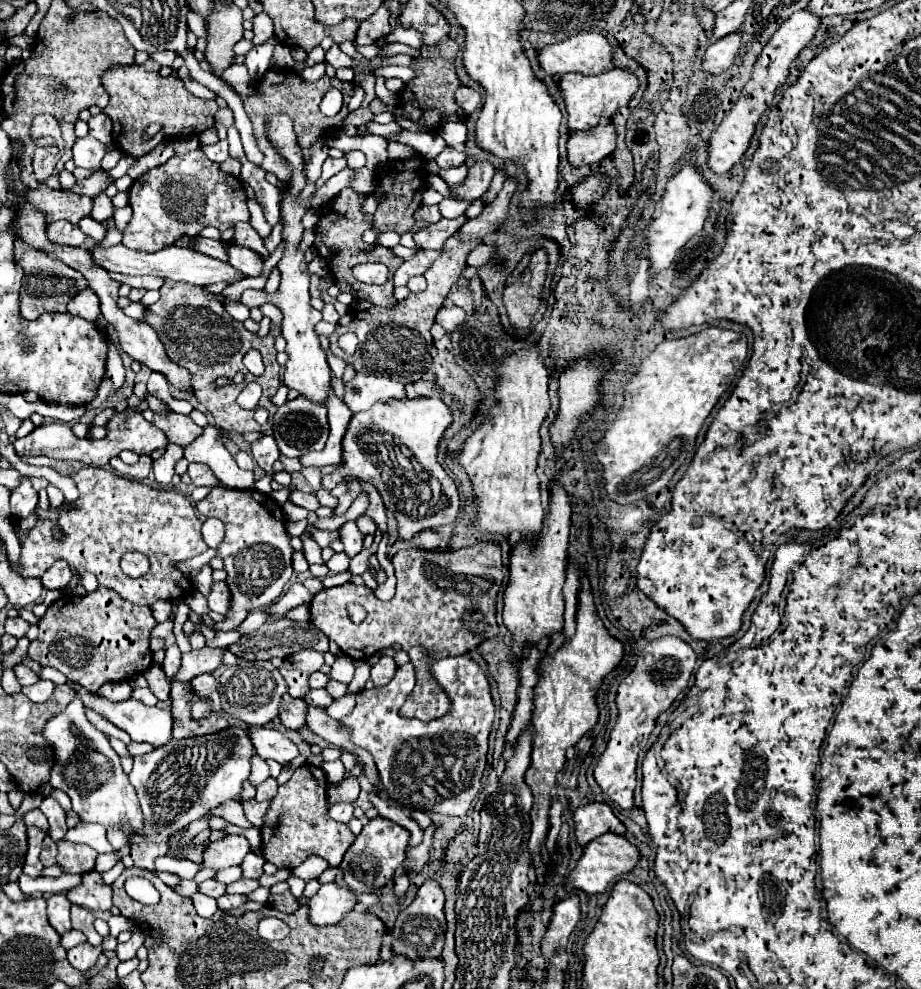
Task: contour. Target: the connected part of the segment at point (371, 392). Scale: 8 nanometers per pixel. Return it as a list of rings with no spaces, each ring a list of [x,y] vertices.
[[[356,374],[354,380],[346,384],[344,404],[352,412],[362,412],[362,410],[370,410],[374,402],[386,404],[390,400],[404,400],[404,398],[406,398],[406,386],[402,382]]]

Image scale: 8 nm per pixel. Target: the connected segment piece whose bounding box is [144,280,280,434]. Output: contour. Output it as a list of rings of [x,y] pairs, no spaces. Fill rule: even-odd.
[[[164,280],[164,286],[160,288],[160,300],[152,306],[146,308],[144,320],[158,332],[160,342],[166,348],[166,354],[170,356],[172,362],[184,366],[192,374],[192,388],[194,396],[198,398],[200,404],[206,406],[206,410],[214,416],[214,422],[222,430],[234,430],[238,434],[248,434],[248,432],[266,432],[273,428],[273,415],[278,406],[272,404],[272,398],[280,386],[280,364],[276,362],[276,348],[274,348],[274,338],[268,336],[256,336],[254,332],[246,330],[242,322],[234,320],[224,304],[218,300],[216,294],[208,292],[202,286],[194,284],[184,284],[184,282],[174,282],[174,280]],[[248,348],[262,350],[264,366],[266,372],[262,376],[254,376],[246,370],[242,364],[242,356]],[[236,372],[242,372],[246,376],[244,384],[248,382],[258,382],[262,386],[262,406],[270,412],[266,424],[258,424],[254,420],[254,410],[244,410],[236,404],[236,396],[240,394],[244,384],[228,384],[218,388],[216,378],[234,378]]]

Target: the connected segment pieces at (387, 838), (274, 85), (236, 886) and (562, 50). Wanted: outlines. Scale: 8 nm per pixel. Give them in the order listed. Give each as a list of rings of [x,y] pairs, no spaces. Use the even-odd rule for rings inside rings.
[[[380,816],[370,820],[362,828],[362,832],[356,836],[352,846],[346,850],[344,860],[340,864],[340,870],[344,872],[346,884],[358,894],[360,892],[376,892],[376,890],[380,890],[394,876],[394,872],[402,866],[402,862],[406,860],[408,840],[410,840],[408,830],[404,830],[398,824],[394,824],[392,820],[384,820]]]
[[[280,68],[280,70],[266,70],[266,74],[262,76],[262,80],[256,82],[256,94],[244,98],[244,108],[248,118],[252,120],[256,144],[258,144],[260,152],[264,154],[264,164],[262,164],[262,168],[264,168],[266,172],[276,174],[280,182],[286,182],[292,172],[291,166],[276,152],[276,148],[272,146],[272,142],[270,142],[268,136],[266,136],[266,122],[269,118],[276,116],[276,114],[286,114],[286,116],[290,116],[290,120],[294,122],[294,132],[296,132],[296,136],[298,136],[298,146],[302,148],[302,156],[304,156],[304,164],[306,164],[306,162],[310,160],[312,144],[314,144],[316,140],[320,140],[322,136],[332,136],[332,132],[334,132],[336,128],[340,128],[342,122],[348,118],[348,114],[350,114],[350,112],[348,112],[348,102],[350,102],[352,94],[354,94],[354,82],[342,82],[342,80],[338,80],[336,76],[330,78],[328,74],[324,74],[318,82],[306,82],[306,80],[302,80],[294,70],[282,70],[282,68]],[[328,86],[338,88],[338,90],[342,92],[342,96],[344,96],[344,106],[342,106],[342,110],[340,110],[336,116],[332,116],[332,118],[328,118],[328,116],[324,116],[324,114],[320,112],[320,100],[322,100],[322,94],[326,92]]]
[[[242,878],[242,880],[234,882],[234,884],[230,884],[230,886],[226,888],[226,892],[228,892],[228,894],[250,894],[250,892],[254,892],[258,886],[260,886],[258,880],[246,880],[246,878]]]
[[[580,32],[562,42],[540,50],[540,66],[544,72],[562,76],[568,72],[602,74],[612,70],[612,44],[600,32]]]

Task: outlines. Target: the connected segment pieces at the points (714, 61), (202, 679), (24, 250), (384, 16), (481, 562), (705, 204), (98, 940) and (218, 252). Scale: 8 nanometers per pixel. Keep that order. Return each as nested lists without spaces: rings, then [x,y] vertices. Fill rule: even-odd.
[[[732,32],[706,48],[702,70],[708,74],[720,74],[732,66],[736,56],[742,50],[742,34]]]
[[[200,674],[200,676],[192,678],[190,686],[192,686],[192,690],[196,690],[196,694],[212,700],[212,709],[215,712],[220,712],[222,716],[226,716],[221,710],[221,699],[218,691],[219,683],[212,674]]]
[[[14,242],[14,260],[24,270],[22,290],[20,290],[20,310],[24,318],[36,320],[44,312],[66,312],[68,300],[72,300],[78,292],[88,288],[88,280],[84,280],[78,270],[72,270],[60,260],[48,258],[44,252],[28,246],[26,242]]]
[[[380,6],[370,18],[360,22],[360,28],[356,32],[356,44],[366,46],[366,44],[374,44],[376,40],[388,36],[392,32],[388,18],[390,18],[388,6]]]
[[[480,542],[460,550],[408,548],[392,556],[392,566],[398,578],[392,600],[382,602],[368,586],[346,582],[336,588],[324,588],[312,598],[310,622],[354,660],[368,660],[376,652],[400,644],[416,668],[416,686],[400,708],[400,714],[434,720],[452,708],[452,700],[432,678],[428,662],[462,656],[494,638],[500,630],[496,622],[496,598],[504,580],[502,550],[498,542]],[[350,602],[360,604],[368,612],[364,622],[354,624],[350,620],[346,610]]]
[[[682,164],[682,168],[676,172],[676,176],[668,182],[666,192],[662,196],[662,216],[652,220],[646,228],[644,242],[648,244],[644,250],[638,252],[638,256],[648,256],[650,266],[660,272],[668,268],[680,248],[686,246],[686,242],[700,234],[704,230],[704,224],[710,216],[710,206],[714,198],[714,186],[704,178],[704,174],[694,164]]]
[[[72,904],[72,928],[84,932],[84,936],[88,938],[88,942],[92,946],[100,946],[102,944],[102,936],[98,936],[98,932],[92,926],[94,922],[94,914],[78,904]]]
[[[198,236],[196,240],[198,240],[196,250],[200,250],[202,254],[206,254],[206,256],[210,256],[210,258],[216,258],[216,260],[228,262],[228,244],[220,242],[220,240],[202,238],[202,236]]]

